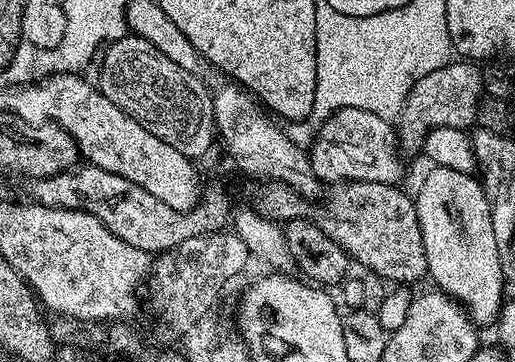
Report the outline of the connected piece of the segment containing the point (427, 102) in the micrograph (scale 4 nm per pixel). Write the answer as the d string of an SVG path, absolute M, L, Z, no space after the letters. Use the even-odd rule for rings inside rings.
M452 60L448 65L430 72L410 88L406 104L398 119L398 146L401 151L419 151L425 136L434 128L449 126L467 131L476 126L476 113L484 94L484 75L472 60ZM400 125L400 126L399 126Z

